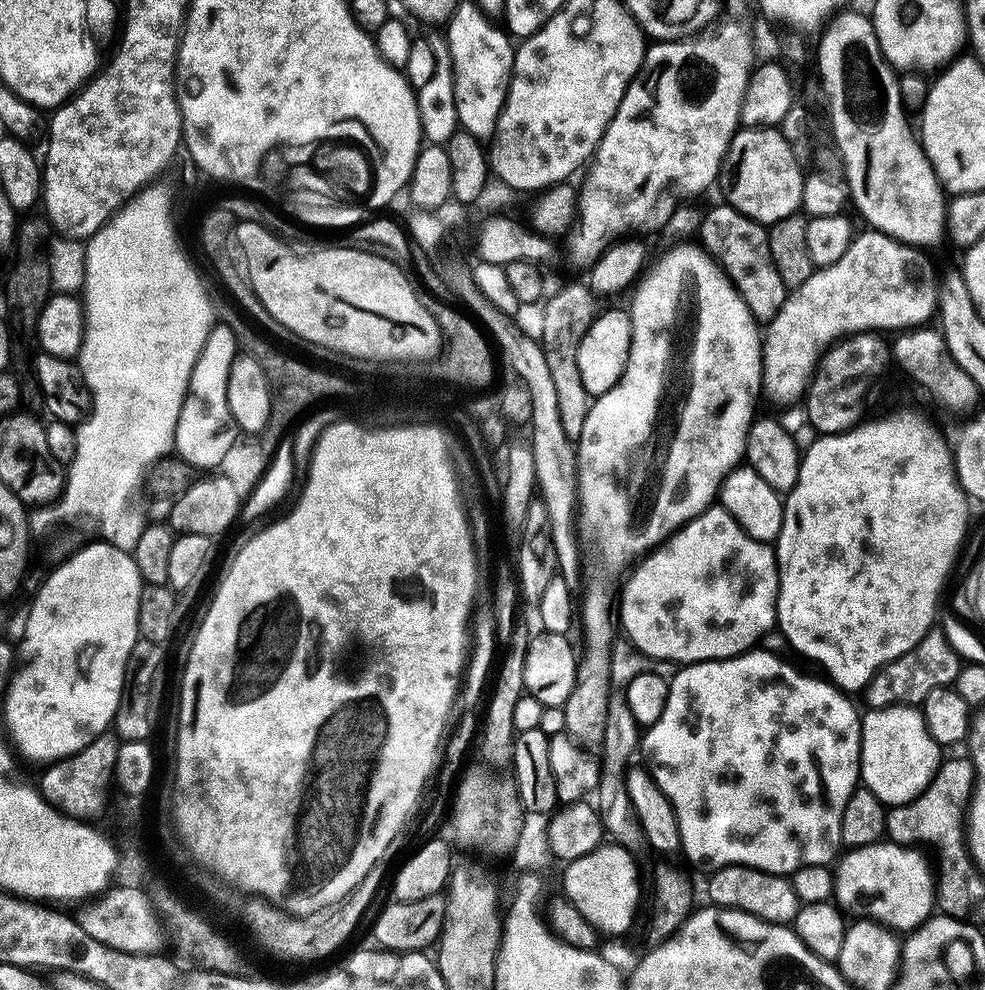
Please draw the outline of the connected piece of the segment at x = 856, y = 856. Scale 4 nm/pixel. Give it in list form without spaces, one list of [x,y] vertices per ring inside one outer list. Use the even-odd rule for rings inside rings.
[[[877,842],[861,848],[848,848],[834,864],[835,903],[849,917],[876,921],[900,934],[911,932],[934,912],[934,872],[933,869],[928,869],[927,862],[916,852],[919,851],[915,847],[891,842]]]

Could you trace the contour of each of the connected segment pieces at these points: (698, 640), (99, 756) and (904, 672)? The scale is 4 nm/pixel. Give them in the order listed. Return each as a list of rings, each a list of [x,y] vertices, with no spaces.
[[[713,506],[707,508],[701,516],[694,517],[684,527],[672,533],[658,548],[652,549],[631,569],[629,578],[622,584],[622,593],[618,598],[618,624],[626,635],[632,639],[632,644],[640,652],[645,652],[652,660],[680,660],[681,665],[700,664],[704,660],[725,660],[731,656],[741,656],[743,652],[755,649],[756,644],[771,628],[777,627],[776,603],[778,602],[778,566],[776,565],[776,553],[771,543],[750,538],[742,526],[726,511],[726,509]]]
[[[107,732],[74,755],[51,763],[42,776],[41,784],[38,784],[41,796],[49,805],[73,820],[93,821],[92,818],[98,817],[106,806],[108,786],[111,787],[115,773],[119,745],[117,737]]]
[[[933,630],[926,633],[922,642],[914,646],[914,650],[902,654],[888,665],[886,669],[888,680],[883,680],[883,675],[880,674],[873,676],[867,688],[863,689],[862,697],[864,696],[869,709],[889,708],[892,704],[920,706],[923,705],[926,694],[930,694],[930,690],[955,685],[961,667],[962,659],[954,647],[950,646],[946,634],[940,630]]]

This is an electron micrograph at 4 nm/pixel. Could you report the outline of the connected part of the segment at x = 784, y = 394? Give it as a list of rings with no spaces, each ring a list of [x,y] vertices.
[[[867,230],[853,239],[852,245],[834,262],[825,268],[816,268],[802,286],[791,289],[782,310],[773,320],[767,321],[764,346],[764,378],[762,392],[776,404],[796,404],[805,399],[808,387],[816,374],[825,352],[833,344],[857,334],[876,334],[880,328],[912,330],[924,326],[933,319],[938,308],[938,272],[932,269],[921,249],[903,244],[884,232]]]

